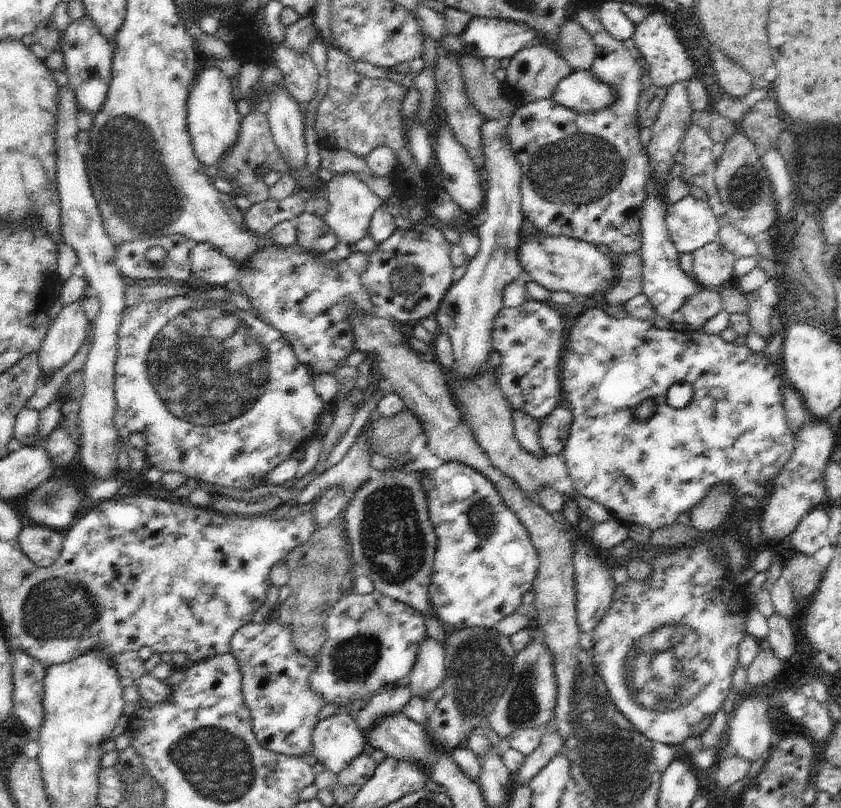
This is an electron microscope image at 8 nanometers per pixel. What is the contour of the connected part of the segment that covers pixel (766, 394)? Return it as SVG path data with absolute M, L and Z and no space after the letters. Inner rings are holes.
M599 308L585 310L579 318L575 318L575 322L573 322L573 326L569 330L567 344L565 344L565 350L563 350L563 366L561 366L559 376L561 376L561 398L563 398L563 404L569 406L571 414L573 414L571 432L569 432L567 444L565 444L563 452L561 452L561 456L565 458L565 464L567 464L567 474L571 478L571 486L573 486L575 494L599 502L613 516L613 520L621 522L627 528L645 526L653 534L659 528L671 526L671 524L675 524L675 520L681 514L689 516L691 508L695 504L699 504L713 486L719 486L719 484L729 484L731 490L733 490L733 504L731 504L731 510L729 510L727 516L731 516L733 512L741 510L749 518L753 518L753 516L759 518L767 496L771 496L771 492L773 492L775 478L791 462L793 452L797 448L795 434L787 426L785 408L783 408L783 394L781 394L781 378L777 376L775 364L771 364L767 356L755 354L747 346L739 346L735 342L723 342L715 334L705 334L701 330L699 332L691 332L691 330L689 332L659 330L659 328L653 326L653 320L645 320L643 322L643 320L637 320L637 318L631 318L631 316L627 316L623 320L617 320L617 318L607 316ZM681 382L689 382L693 386L693 396L691 396L691 400L689 400L689 404L685 408L675 410L675 408L671 408L665 402L665 396L667 396L667 390L673 384L681 384ZM647 398L655 400L655 414L647 422L637 422L633 418L633 408L637 408Z

